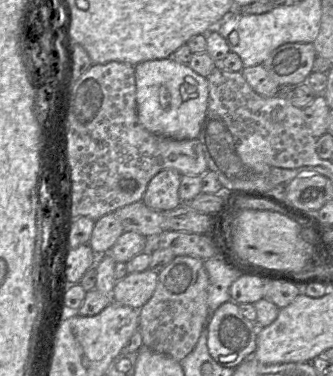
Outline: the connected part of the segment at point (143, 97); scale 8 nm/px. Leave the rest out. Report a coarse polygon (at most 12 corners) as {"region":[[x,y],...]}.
{"region":[[169,57],[134,70],[140,124],[197,139],[207,78]]}

